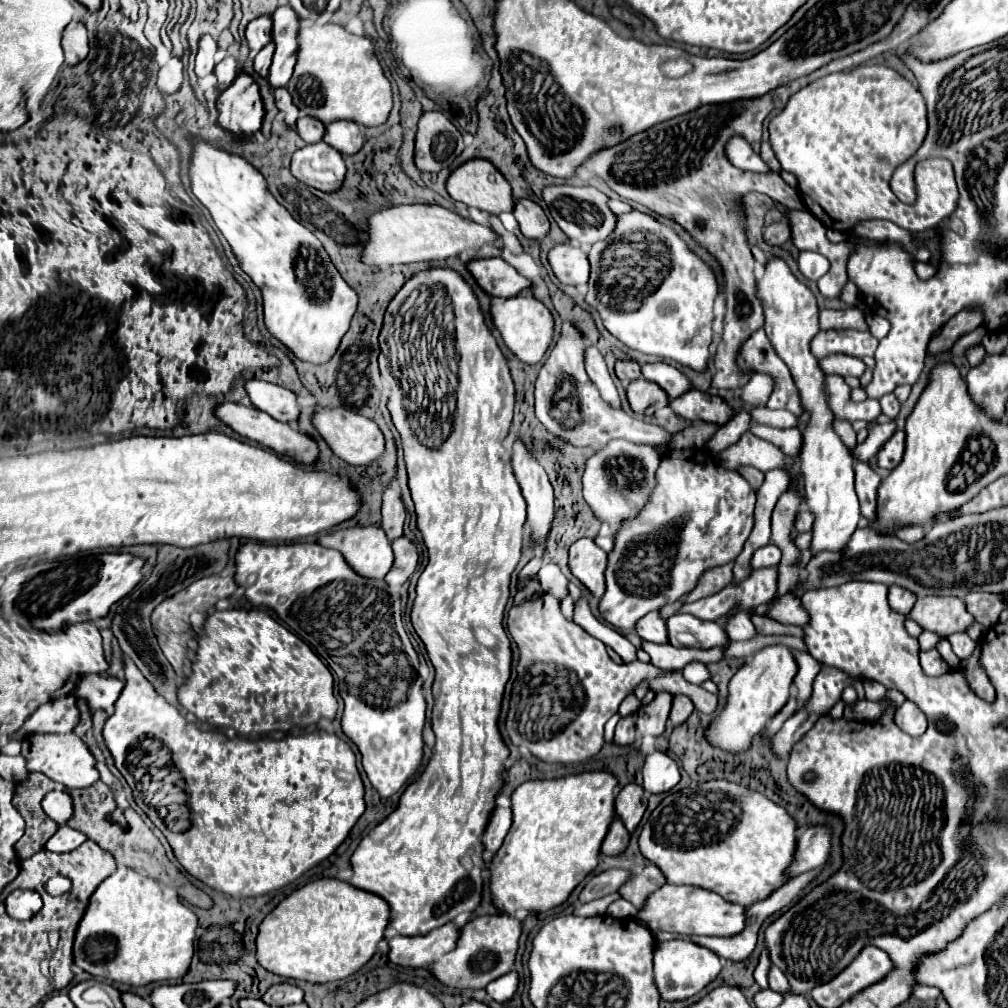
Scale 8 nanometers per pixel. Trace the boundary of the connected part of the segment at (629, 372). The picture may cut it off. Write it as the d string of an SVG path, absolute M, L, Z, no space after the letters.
M618 361L616 363L616 375L618 377L630 377L630 379L638 379L640 373L640 365L636 361Z

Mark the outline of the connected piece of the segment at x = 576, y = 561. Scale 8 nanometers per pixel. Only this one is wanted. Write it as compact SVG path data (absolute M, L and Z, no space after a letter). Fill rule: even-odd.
M588 537L578 539L570 547L570 571L590 589L594 597L604 595L606 561L606 553Z

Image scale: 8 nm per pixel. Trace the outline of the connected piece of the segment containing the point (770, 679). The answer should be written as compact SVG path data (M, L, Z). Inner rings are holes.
M772 645L758 651L748 665L742 665L738 673L730 679L728 697L722 711L708 723L704 737L706 741L726 753L744 753L750 749L752 739L760 735L766 723L784 707L790 695L790 685L796 675L796 661L788 647Z

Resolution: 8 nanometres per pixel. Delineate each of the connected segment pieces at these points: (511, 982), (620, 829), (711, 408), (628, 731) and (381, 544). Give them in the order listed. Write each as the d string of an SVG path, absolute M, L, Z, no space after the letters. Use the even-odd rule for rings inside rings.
M510 971L508 975L502 975L502 979L494 979L492 983L488 983L486 993L494 1001L504 1003L516 993L516 989L518 989L518 975L516 975L516 971Z
M616 815L614 821L612 821L612 827L608 827L608 835L604 837L602 853L604 855L620 855L626 849L628 839L630 839L630 833L626 831L624 823L620 821L620 817Z
M696 389L688 391L686 395L682 395L678 399L672 399L670 407L682 419L706 421L706 423L714 423L714 425L724 425L734 415L734 409L722 397L702 393Z
M630 715L630 717L618 721L616 733L614 733L614 743L616 743L618 747L626 747L626 745L632 745L632 743L634 743L634 739L636 739L634 721L636 721L636 715Z
M348 527L318 535L318 543L334 547L362 577L384 579L392 569L394 555L382 527Z

